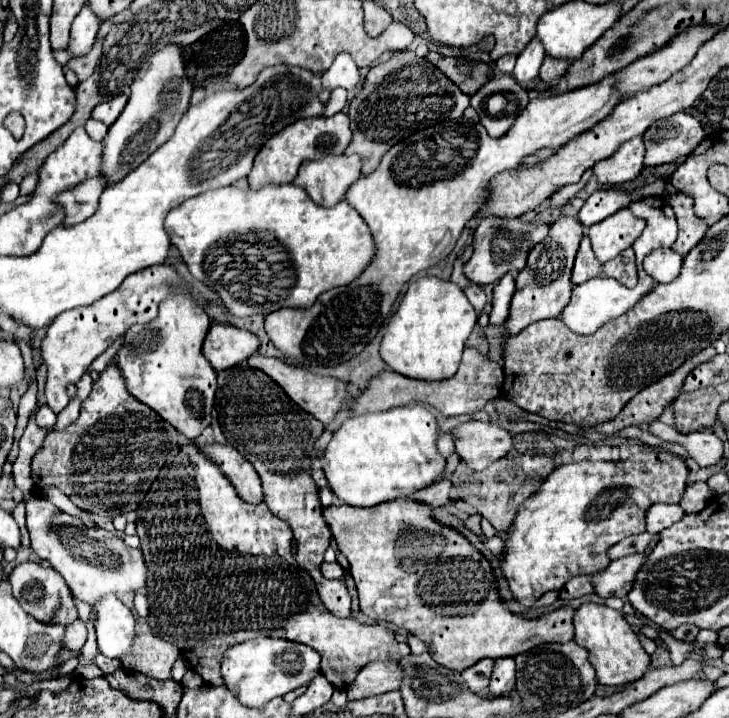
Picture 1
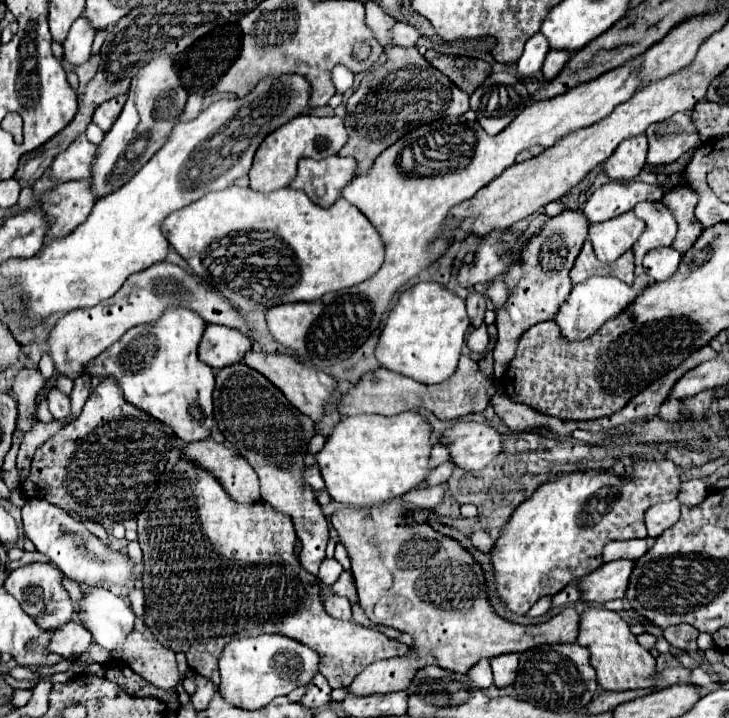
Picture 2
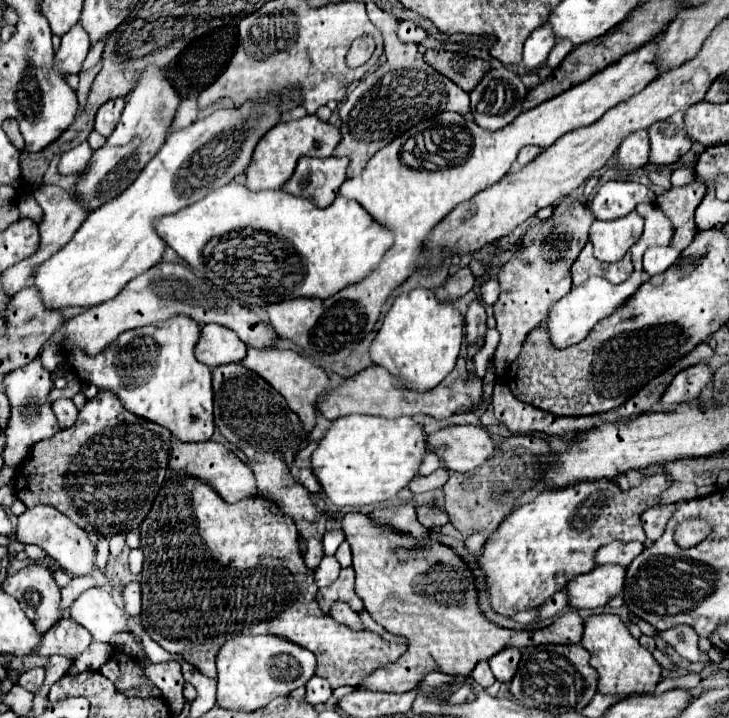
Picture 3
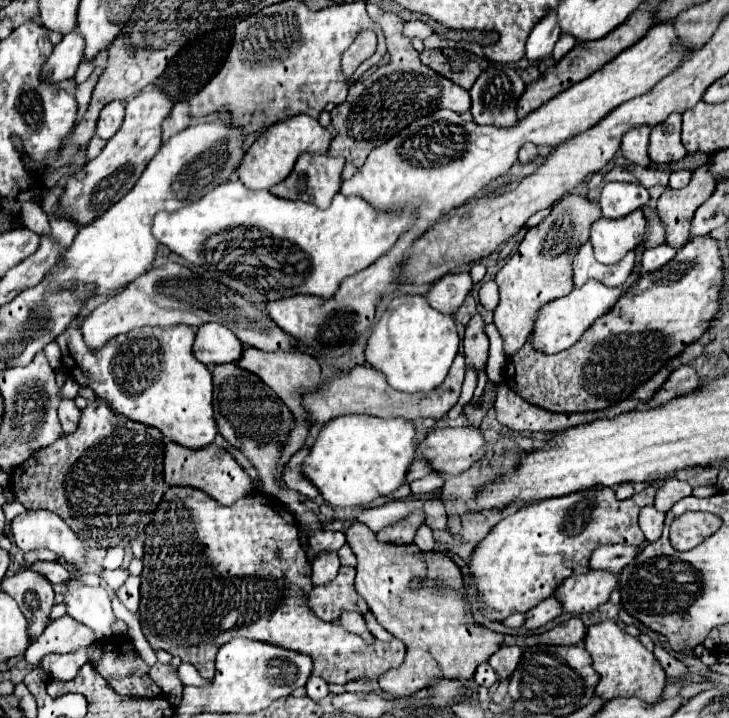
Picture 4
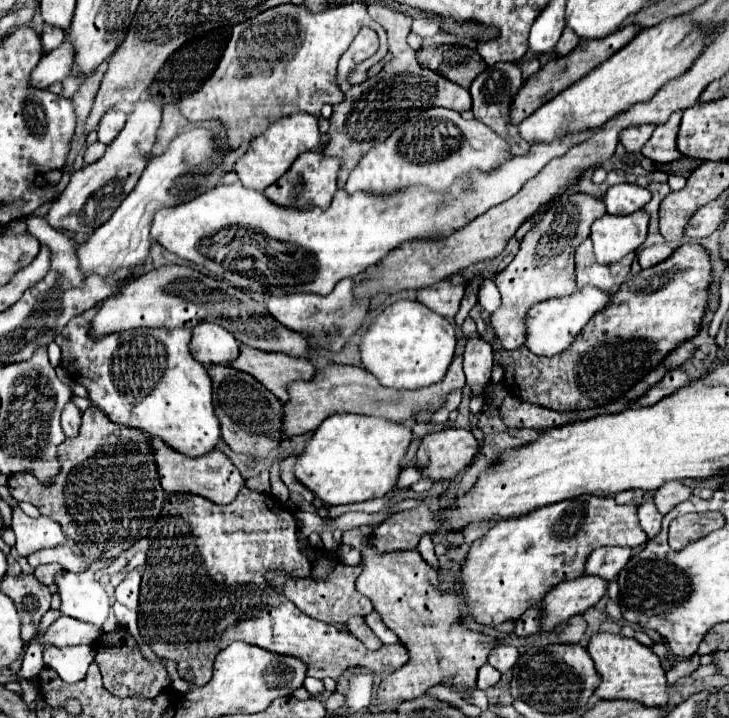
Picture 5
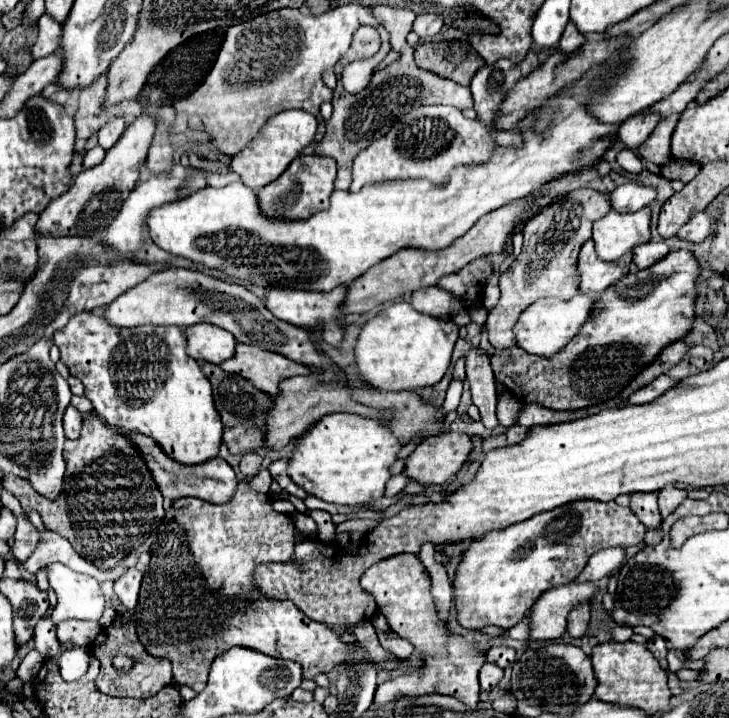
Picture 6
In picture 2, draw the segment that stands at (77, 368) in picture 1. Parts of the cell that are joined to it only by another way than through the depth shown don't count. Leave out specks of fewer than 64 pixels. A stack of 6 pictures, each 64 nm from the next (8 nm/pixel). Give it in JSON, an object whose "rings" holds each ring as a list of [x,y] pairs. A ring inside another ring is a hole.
{"rings":[[[158,262],[140,274],[132,274],[116,292],[116,296],[92,308],[72,310],[56,322],[48,340],[48,350],[54,358],[58,376],[68,376],[72,380],[78,378],[84,370],[84,364],[88,364],[110,344],[120,340],[120,336],[126,330],[146,322],[156,322],[170,306],[188,308],[196,312],[200,318],[204,318],[206,324],[222,324],[228,328],[236,328],[238,332],[242,332],[252,340],[252,328],[246,324],[244,316],[238,310],[234,312],[234,306],[220,292],[204,288],[194,274],[182,270],[176,264]],[[52,388],[48,392],[48,406],[50,412],[54,416],[54,420],[68,420],[70,416],[70,398],[66,394],[62,394],[58,388]]]}

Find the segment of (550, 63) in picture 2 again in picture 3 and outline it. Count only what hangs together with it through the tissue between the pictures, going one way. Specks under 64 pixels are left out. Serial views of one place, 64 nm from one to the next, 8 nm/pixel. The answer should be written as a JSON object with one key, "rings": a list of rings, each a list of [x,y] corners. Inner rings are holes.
{"rings":[[[568,40],[556,42],[556,46],[552,48],[552,52],[550,52],[550,56],[548,56],[548,66],[554,70],[554,68],[564,60],[564,56],[568,56],[568,52],[570,52],[572,48],[574,48],[574,46],[572,46],[572,42],[568,42]]]}

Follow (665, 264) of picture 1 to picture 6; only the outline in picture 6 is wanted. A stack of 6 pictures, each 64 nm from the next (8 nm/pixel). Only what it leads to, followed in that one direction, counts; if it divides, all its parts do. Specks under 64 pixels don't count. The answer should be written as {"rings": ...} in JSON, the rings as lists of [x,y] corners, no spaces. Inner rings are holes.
{"rings":[[[646,242],[646,244],[638,244],[632,252],[634,252],[632,262],[642,270],[662,260],[668,254],[668,246],[666,242]]]}

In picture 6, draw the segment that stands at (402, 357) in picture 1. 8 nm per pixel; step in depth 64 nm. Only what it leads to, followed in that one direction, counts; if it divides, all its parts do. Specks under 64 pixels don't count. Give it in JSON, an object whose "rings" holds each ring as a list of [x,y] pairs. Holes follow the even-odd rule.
{"rings":[[[396,302],[370,318],[356,340],[356,374],[378,390],[418,390],[438,384],[448,366],[458,326],[434,316],[424,316],[410,308],[408,302]]]}

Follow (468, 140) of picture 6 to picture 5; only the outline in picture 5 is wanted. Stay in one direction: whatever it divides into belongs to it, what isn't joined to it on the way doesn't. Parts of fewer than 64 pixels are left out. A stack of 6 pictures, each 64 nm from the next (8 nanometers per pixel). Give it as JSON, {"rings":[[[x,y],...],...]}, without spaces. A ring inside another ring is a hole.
{"rings":[[[432,106],[400,124],[384,142],[372,146],[352,170],[346,192],[392,192],[404,186],[430,186],[446,192],[448,186],[474,168],[492,170],[510,158],[508,142],[478,120],[464,120],[456,110]]]}

